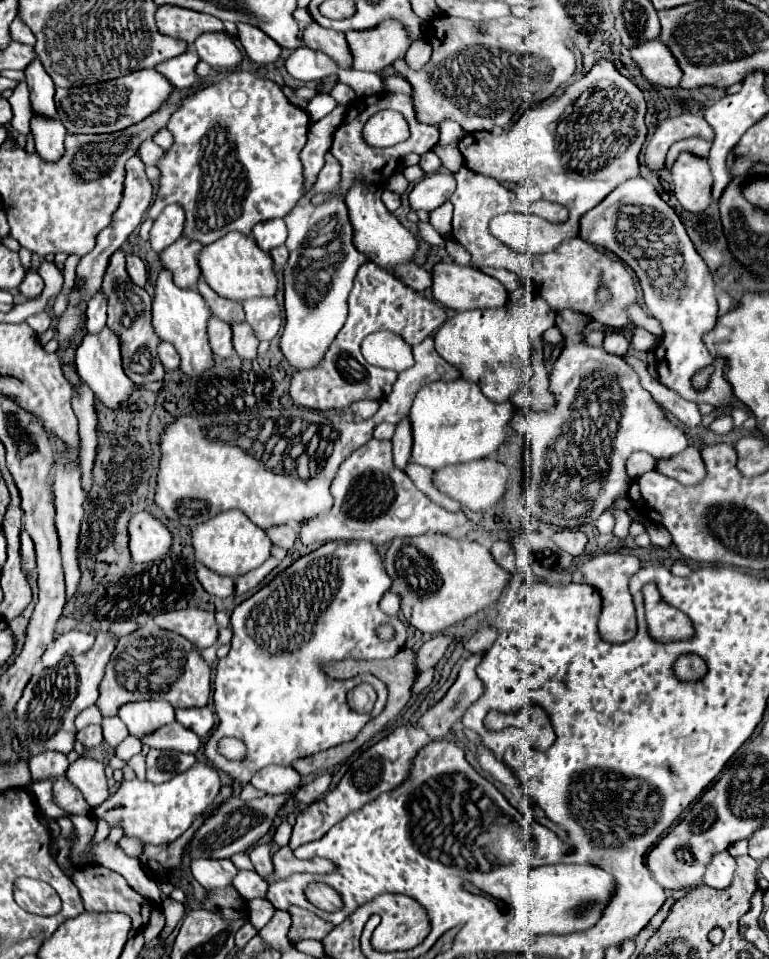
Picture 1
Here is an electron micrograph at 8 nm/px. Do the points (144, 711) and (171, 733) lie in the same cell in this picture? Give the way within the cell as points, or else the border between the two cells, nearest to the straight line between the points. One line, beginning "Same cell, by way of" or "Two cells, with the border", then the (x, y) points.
Two cells, with the border (141, 739), (145, 739), (146, 736), (159, 730), (162, 726), (175, 721)

